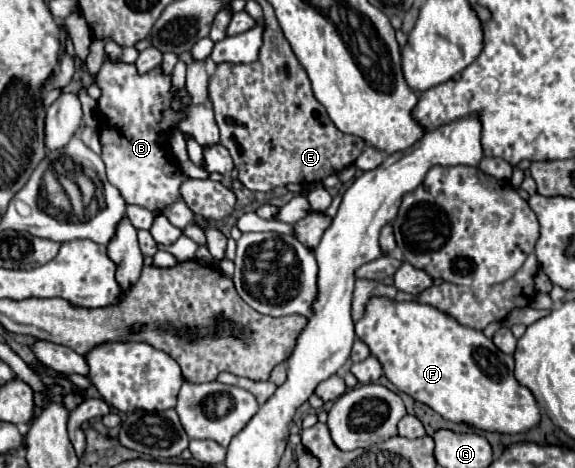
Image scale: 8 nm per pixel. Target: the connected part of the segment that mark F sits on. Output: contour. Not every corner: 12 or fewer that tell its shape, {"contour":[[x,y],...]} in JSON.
{"contour":[[371,297],[357,337],[455,423],[539,423],[513,357],[417,301]]}

